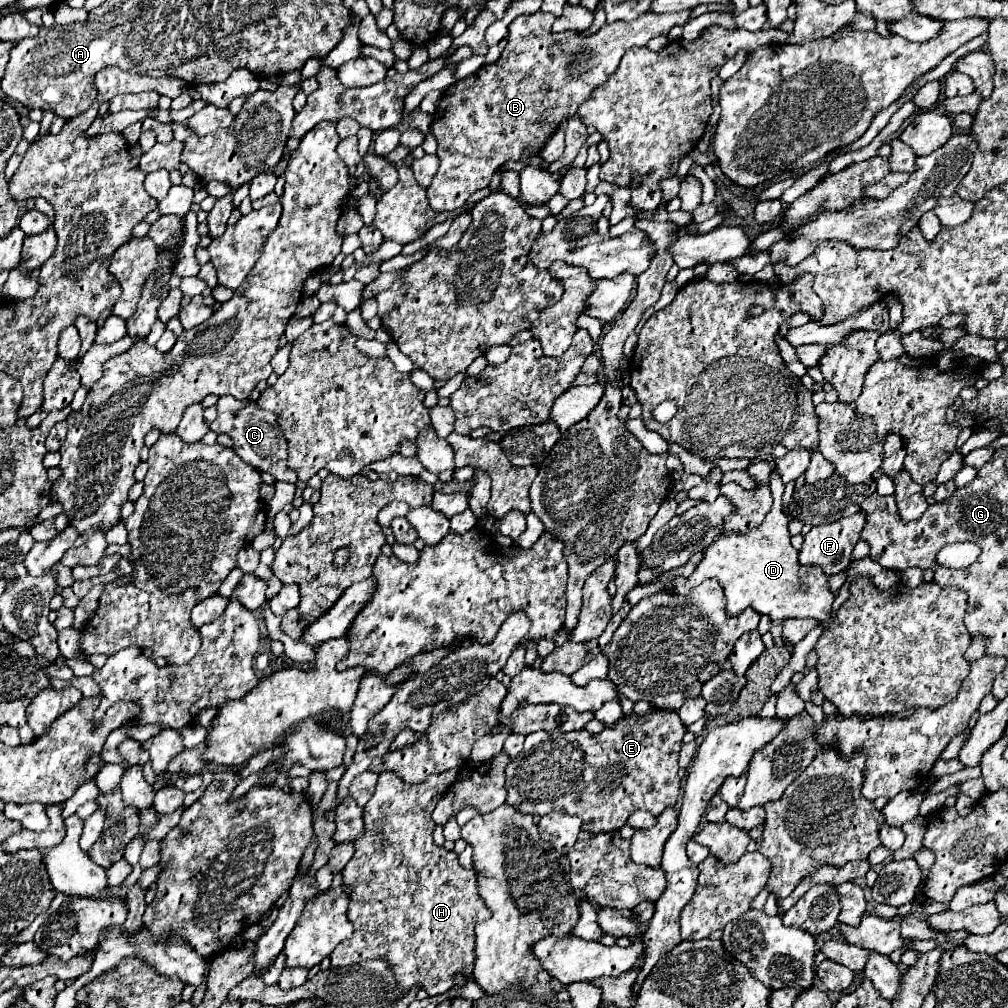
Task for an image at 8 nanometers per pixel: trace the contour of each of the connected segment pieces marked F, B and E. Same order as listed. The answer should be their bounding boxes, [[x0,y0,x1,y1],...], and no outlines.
[[798,511,864,575],[428,9,690,211],[506,711,686,833]]

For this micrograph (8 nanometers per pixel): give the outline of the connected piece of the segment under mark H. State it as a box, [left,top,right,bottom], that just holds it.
[330,769,490,997]

